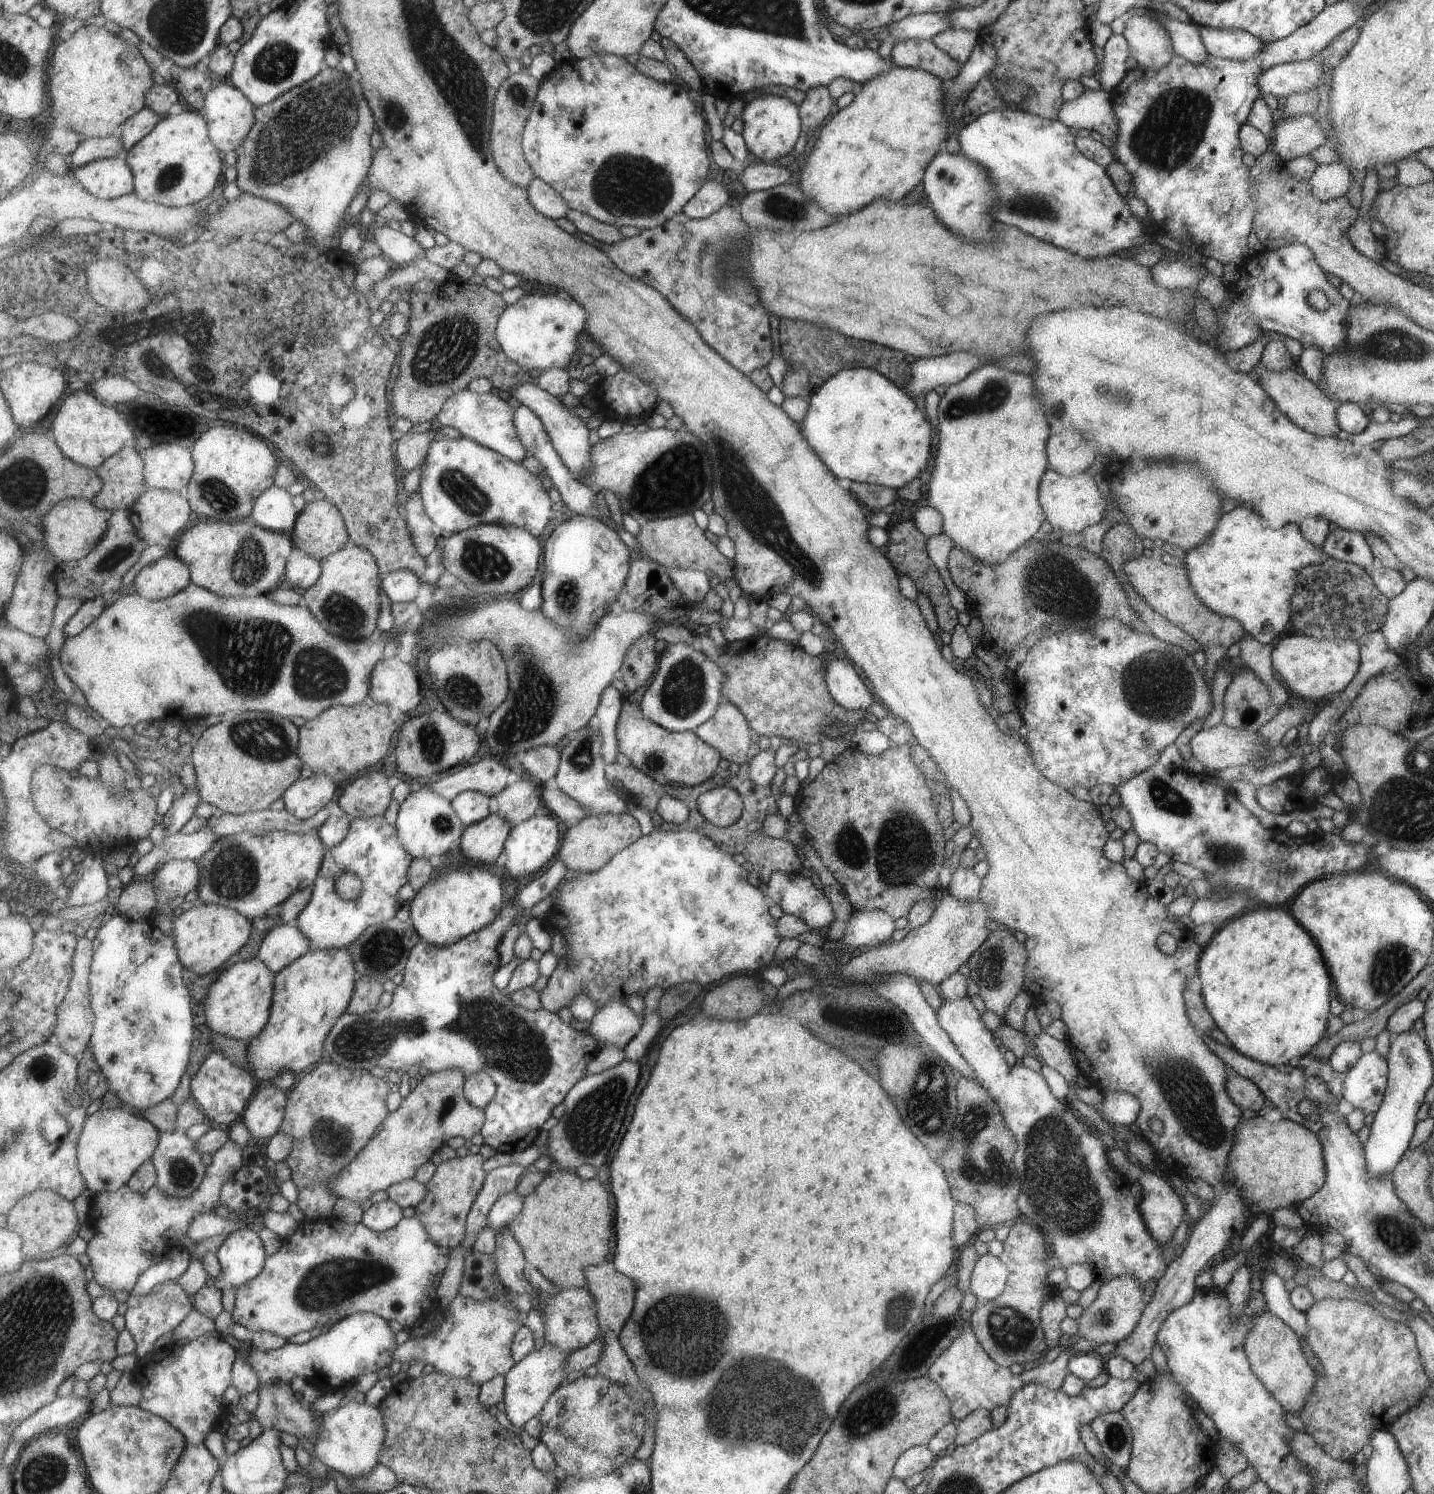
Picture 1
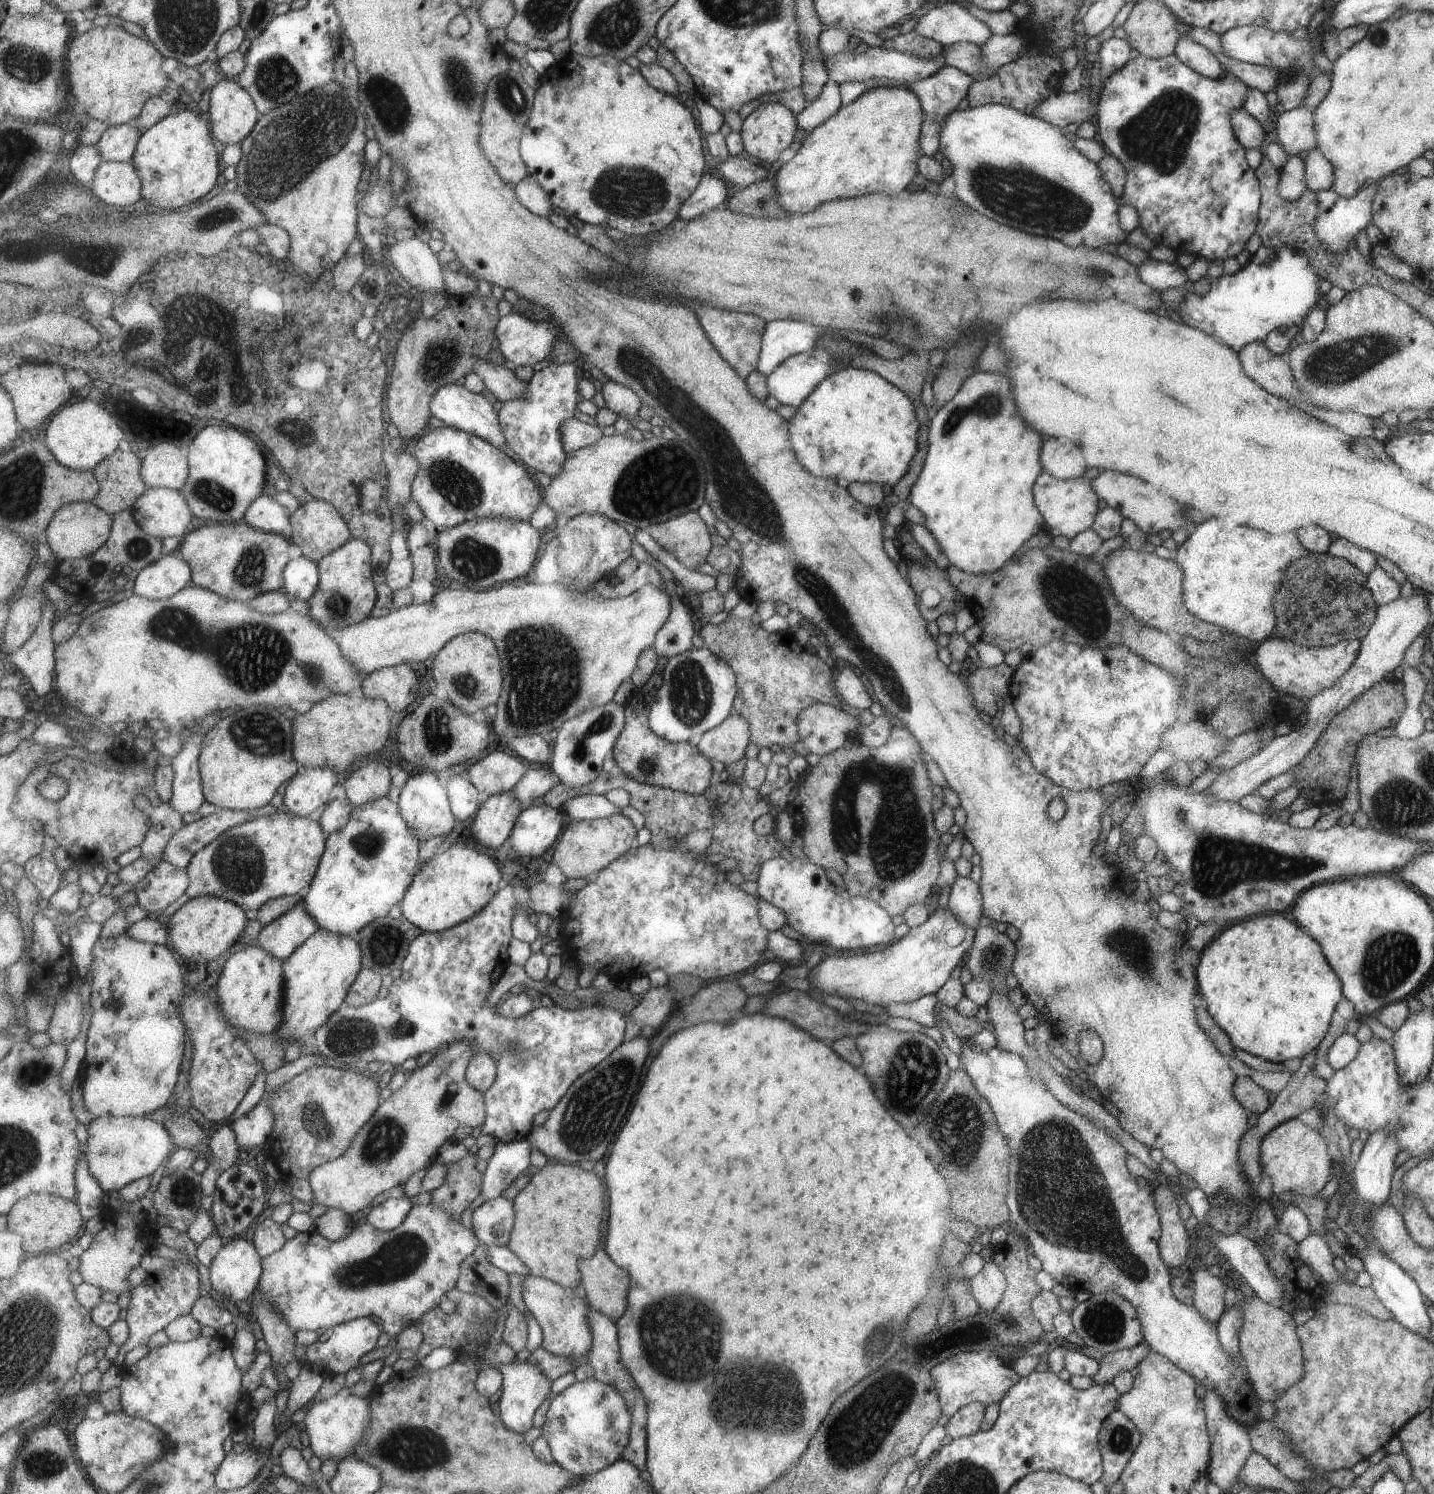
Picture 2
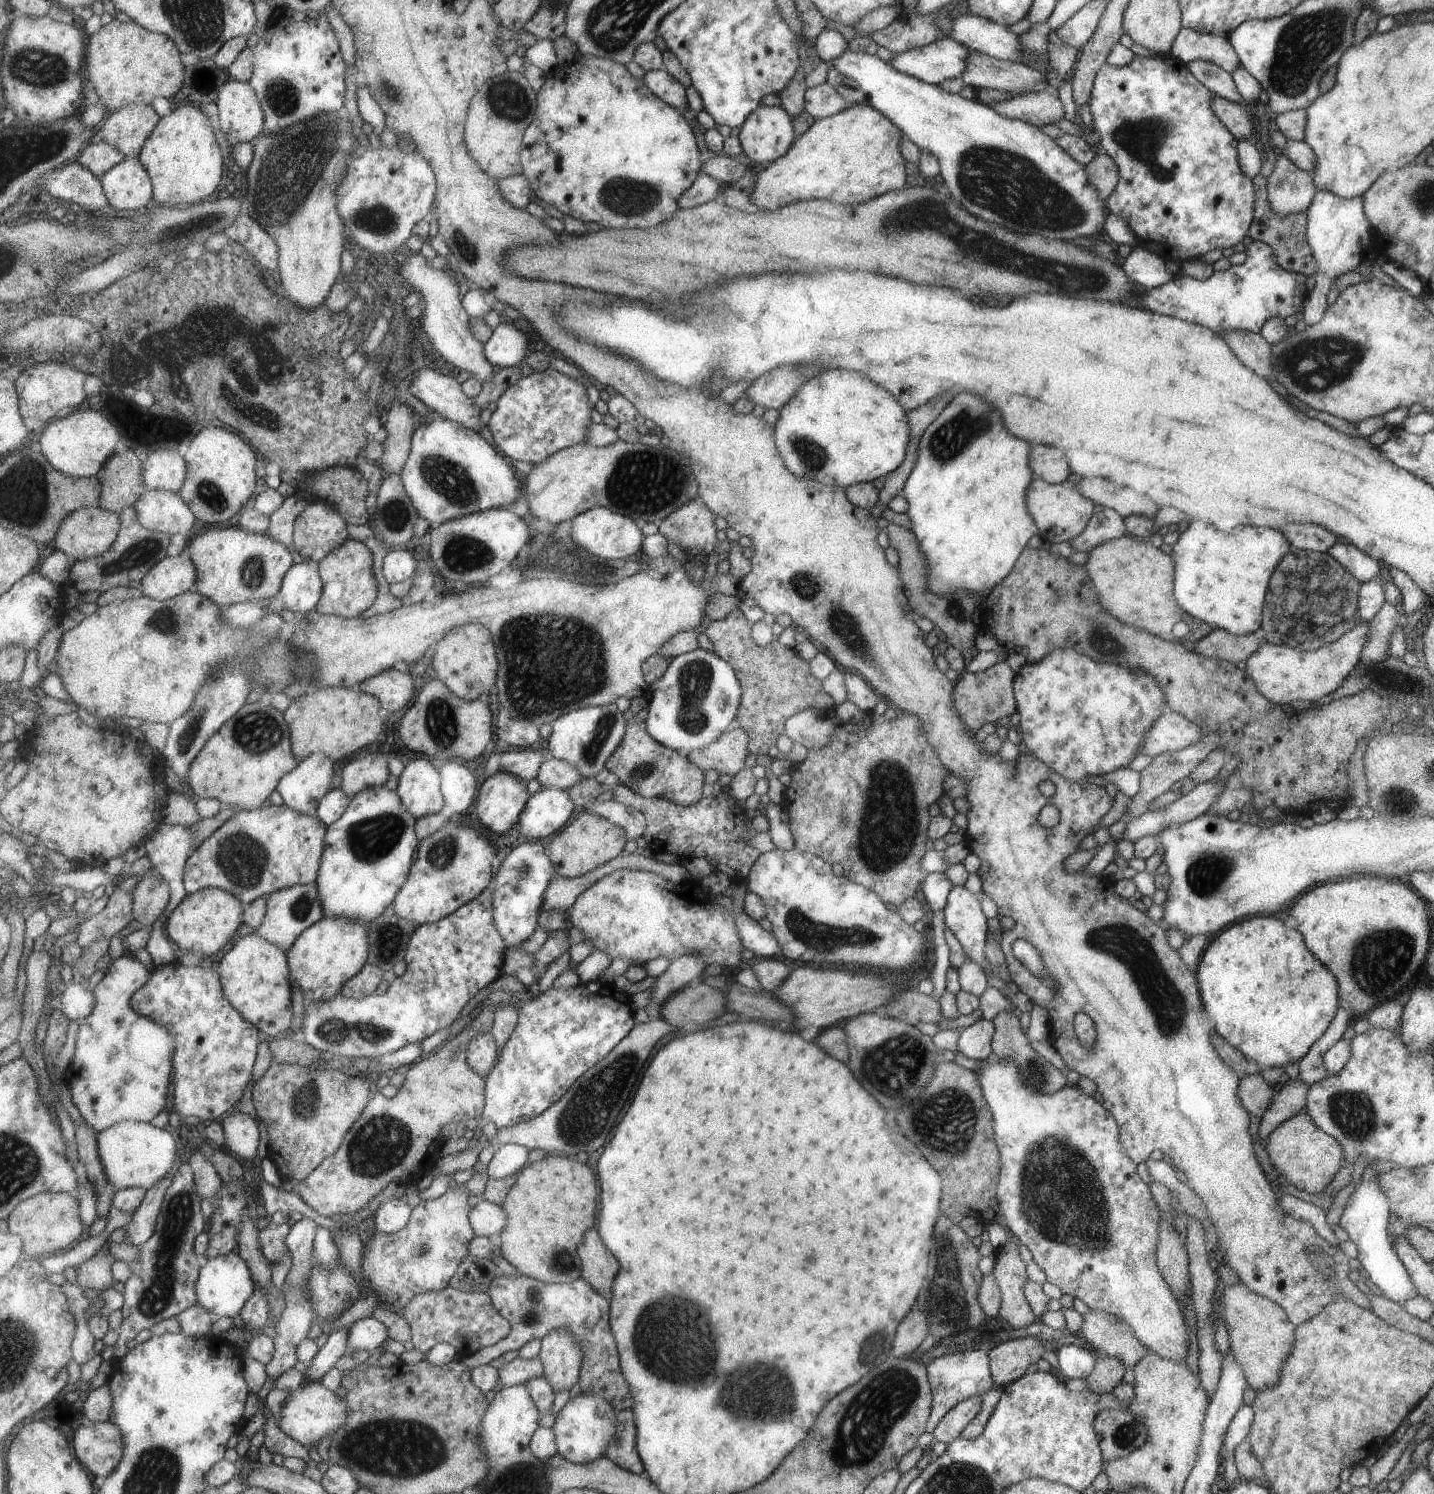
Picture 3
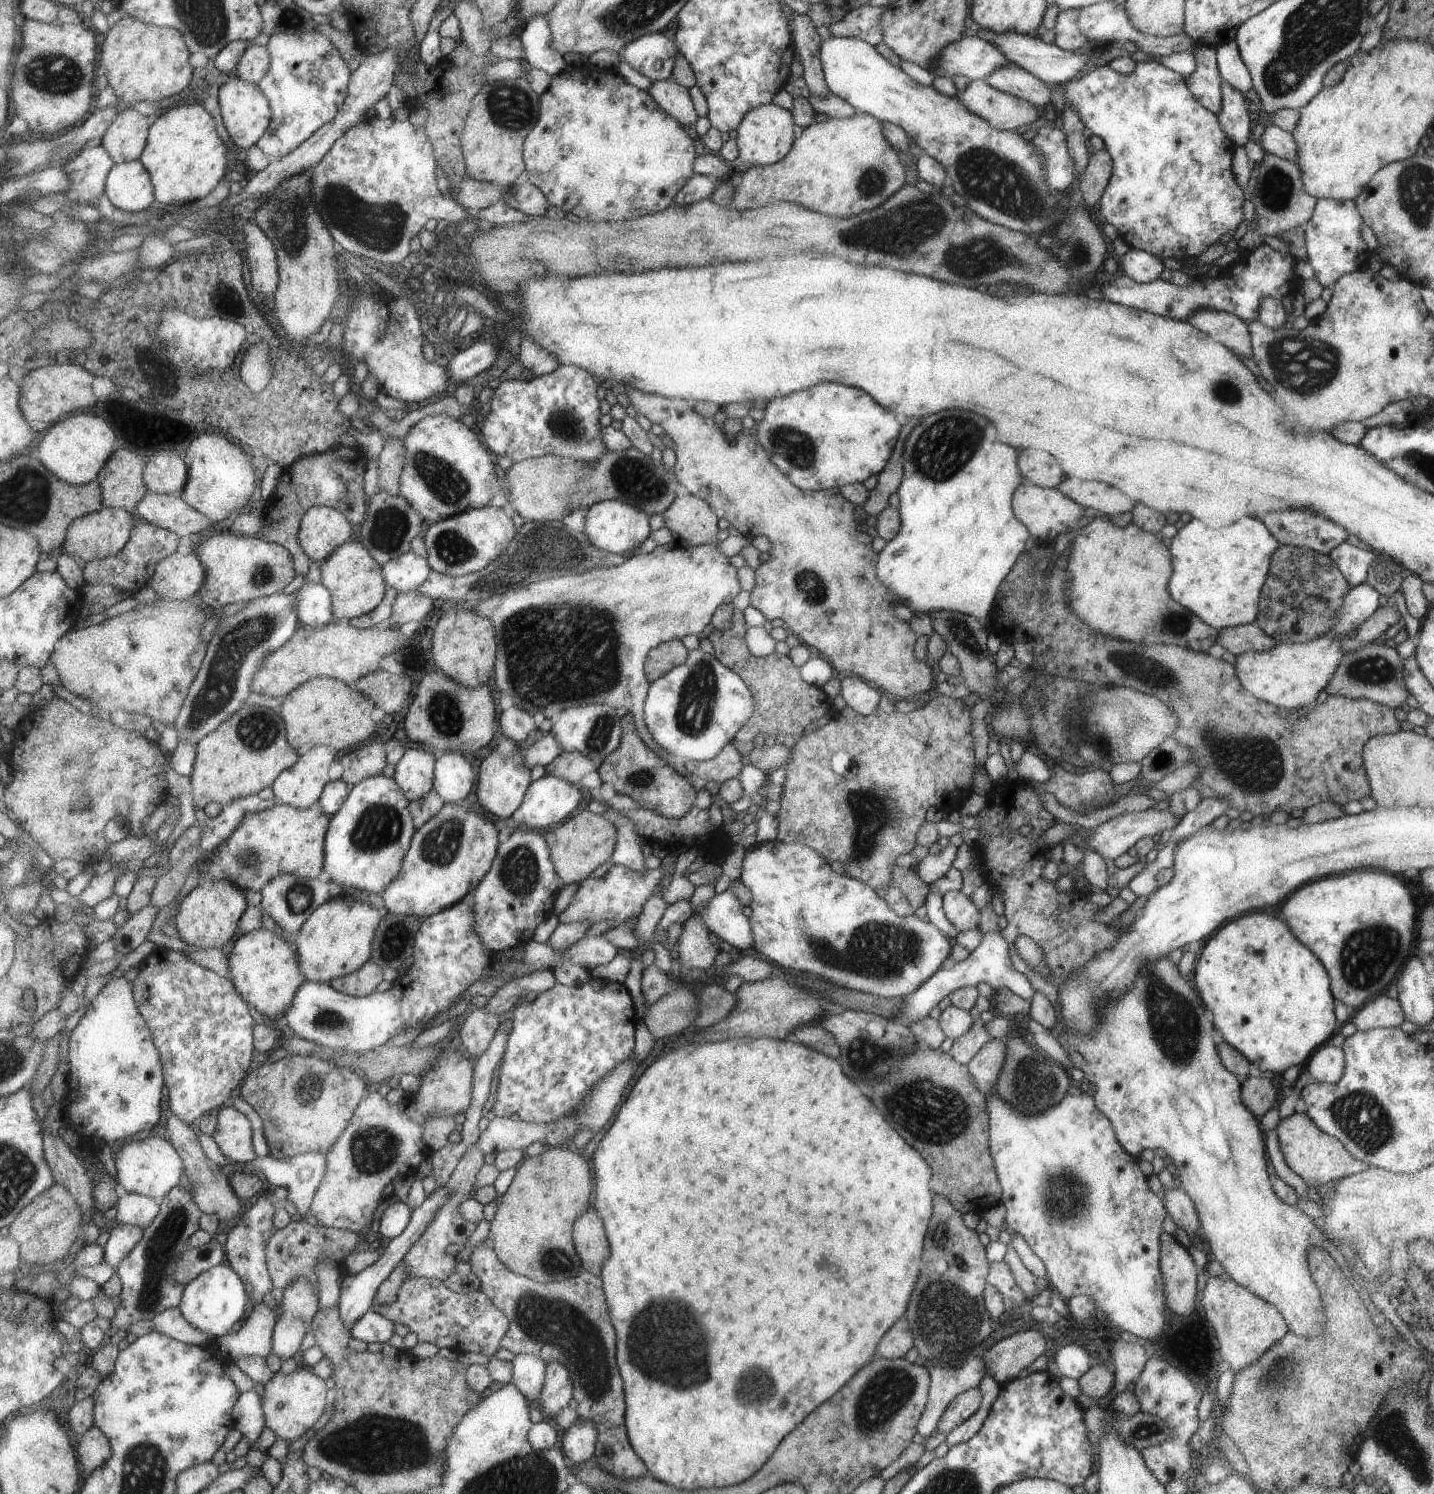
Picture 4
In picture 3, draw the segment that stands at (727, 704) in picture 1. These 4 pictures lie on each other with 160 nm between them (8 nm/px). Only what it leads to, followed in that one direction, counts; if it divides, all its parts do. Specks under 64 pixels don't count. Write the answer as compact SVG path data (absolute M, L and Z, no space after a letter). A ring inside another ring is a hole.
M733 726L717 742L691 754L691 763L701 770L735 776L745 767L750 737L743 728Z

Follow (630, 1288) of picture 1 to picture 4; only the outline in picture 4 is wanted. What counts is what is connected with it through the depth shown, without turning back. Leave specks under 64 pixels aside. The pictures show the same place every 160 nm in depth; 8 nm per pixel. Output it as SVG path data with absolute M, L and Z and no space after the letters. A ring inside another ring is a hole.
M592 1203L589 1204L589 1210L585 1210L585 1214L581 1214L574 1225L574 1242L584 1271L599 1277L601 1277L605 1260L611 1254L608 1232L603 1222L604 1219Z

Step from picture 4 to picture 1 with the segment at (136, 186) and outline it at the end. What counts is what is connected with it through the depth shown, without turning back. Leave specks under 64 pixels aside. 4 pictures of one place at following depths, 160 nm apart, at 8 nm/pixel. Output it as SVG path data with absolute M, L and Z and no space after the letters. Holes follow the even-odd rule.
M124 155L95 160L72 172L83 187L99 199L117 199L135 192L134 174Z

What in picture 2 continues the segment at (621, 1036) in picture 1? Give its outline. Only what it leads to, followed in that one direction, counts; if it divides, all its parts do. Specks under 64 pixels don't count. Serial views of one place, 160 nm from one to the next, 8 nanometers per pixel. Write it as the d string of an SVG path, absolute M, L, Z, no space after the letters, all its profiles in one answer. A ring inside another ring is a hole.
M668 984L662 987L650 987L643 995L642 1001L626 1017L629 1022L635 1022L639 1027L652 1026L657 1030L663 1024L663 1020L673 1010L674 990Z

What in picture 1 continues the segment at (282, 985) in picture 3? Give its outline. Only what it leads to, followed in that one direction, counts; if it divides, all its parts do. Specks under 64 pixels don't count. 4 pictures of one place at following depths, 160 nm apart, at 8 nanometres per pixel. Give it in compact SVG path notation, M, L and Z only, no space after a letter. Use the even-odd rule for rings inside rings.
M258 957L237 962L225 970L208 989L203 1001L207 1026L230 1038L253 1039L268 1025L274 1000L276 975Z

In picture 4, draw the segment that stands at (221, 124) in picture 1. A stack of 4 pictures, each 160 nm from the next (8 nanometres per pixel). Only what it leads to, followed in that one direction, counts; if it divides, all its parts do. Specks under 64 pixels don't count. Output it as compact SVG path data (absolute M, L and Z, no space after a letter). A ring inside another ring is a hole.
M236 74L220 89L220 110L222 111L223 123L228 130L232 141L241 151L247 152L257 145L273 120L272 103L263 88L258 83L248 82Z

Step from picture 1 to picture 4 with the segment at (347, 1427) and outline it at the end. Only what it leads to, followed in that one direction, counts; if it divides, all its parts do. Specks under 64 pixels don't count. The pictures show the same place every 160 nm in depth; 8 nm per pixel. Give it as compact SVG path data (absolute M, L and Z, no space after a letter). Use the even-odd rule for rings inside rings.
M296 1368L291 1374L275 1372L273 1380L264 1385L261 1400L266 1417L266 1427L287 1443L294 1442L318 1427L330 1412L333 1391L327 1382L312 1370Z

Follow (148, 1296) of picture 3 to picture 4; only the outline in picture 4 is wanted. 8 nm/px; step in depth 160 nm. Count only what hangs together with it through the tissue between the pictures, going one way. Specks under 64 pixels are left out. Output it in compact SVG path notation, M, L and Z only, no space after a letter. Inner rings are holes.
M175 1186L160 1202L161 1214L153 1220L143 1239L135 1246L125 1262L118 1268L122 1281L122 1303L116 1316L109 1320L117 1336L125 1333L135 1322L153 1321L153 1318L165 1310L179 1307L186 1286L179 1286L173 1280L175 1269L173 1264L190 1248L193 1234L201 1229L199 1220L204 1213L191 1196L191 1192Z

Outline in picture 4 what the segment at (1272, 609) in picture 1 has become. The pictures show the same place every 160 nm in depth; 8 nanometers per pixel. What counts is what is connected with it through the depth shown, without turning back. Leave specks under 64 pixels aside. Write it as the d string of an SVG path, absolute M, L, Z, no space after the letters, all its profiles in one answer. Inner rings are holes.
M1256 517L1237 518L1233 524L1220 528L1207 526L1191 519L1171 538L1169 595L1200 621L1219 631L1252 623L1259 613L1261 586L1268 575L1272 555L1280 544Z

